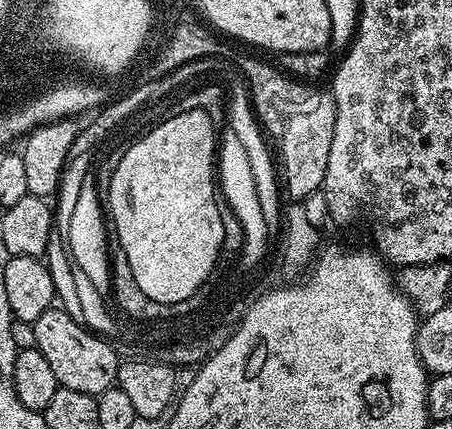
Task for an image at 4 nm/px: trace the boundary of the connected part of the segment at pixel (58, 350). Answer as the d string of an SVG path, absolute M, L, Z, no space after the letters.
M53 305L35 322L35 345L41 357L49 361L60 387L77 389L77 393L89 393L98 397L105 389L116 386L119 378L120 356L106 343L102 334L88 329L74 314Z

